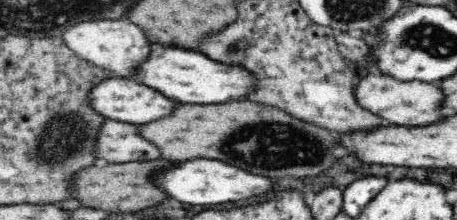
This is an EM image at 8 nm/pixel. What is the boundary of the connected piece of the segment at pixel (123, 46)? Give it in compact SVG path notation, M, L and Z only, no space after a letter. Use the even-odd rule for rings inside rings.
M84 20L61 30L59 37L77 57L96 64L115 77L129 77L133 68L139 66L151 50L151 42L145 37L143 29L129 20Z

